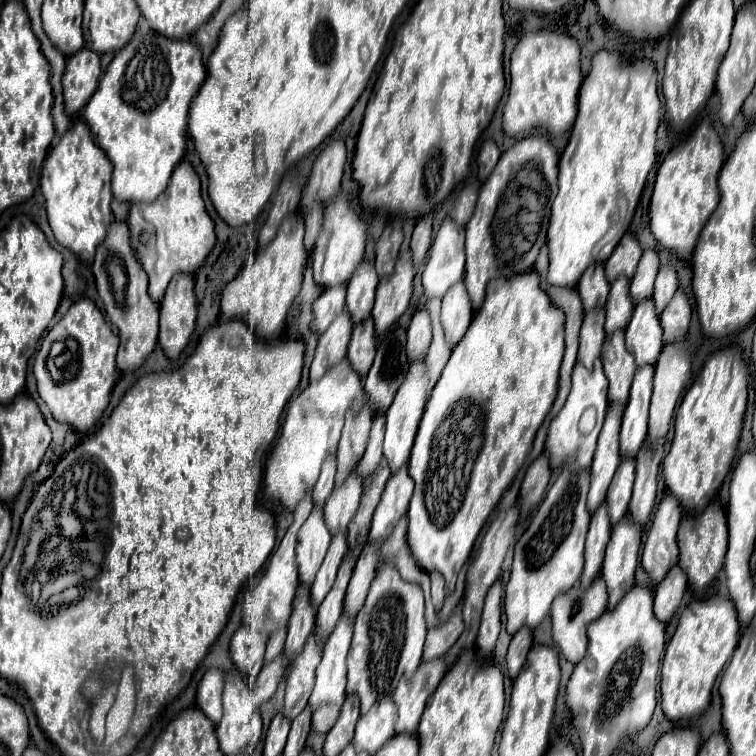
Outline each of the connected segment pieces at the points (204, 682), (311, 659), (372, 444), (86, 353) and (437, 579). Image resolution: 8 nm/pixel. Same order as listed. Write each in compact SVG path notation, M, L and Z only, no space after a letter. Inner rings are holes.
M208 669L196 689L196 705L208 715L212 723L220 721L222 695L220 695L220 669Z
M314 631L308 637L302 653L298 653L292 661L292 667L286 675L286 699L284 699L284 715L288 715L288 719L294 719L308 703L314 683L314 671L322 655L322 645L324 643L318 639L318 633Z
M378 413L372 421L372 429L370 429L364 457L360 459L358 469L356 469L364 479L368 479L372 475L372 471L378 467L378 463L382 459L382 439L384 439L384 415Z
M90 299L76 301L68 309L68 313L48 331L48 335L40 343L40 351L36 351L32 371L34 371L34 377L38 381L38 393L40 393L42 401L46 403L46 407L52 411L52 415L60 423L68 423L74 429L78 429L80 433L94 427L94 423L100 419L102 411L106 409L106 405L110 401L110 393L112 393L112 387L114 387L116 377L118 377L116 363L114 363L116 351L118 351L118 337L112 333L104 315ZM68 337L72 337L78 343L80 369L78 369L74 379L56 383L56 381L52 381L52 377L46 369L46 359L48 359L52 343L58 339L68 339Z
M430 571L430 595L436 611L440 611L442 601L444 601L444 577L436 571Z

